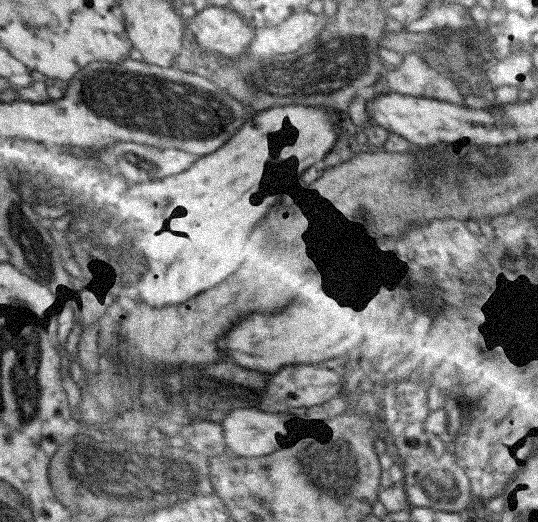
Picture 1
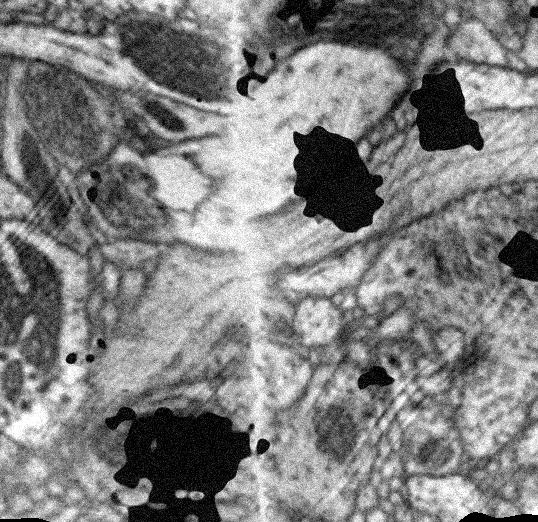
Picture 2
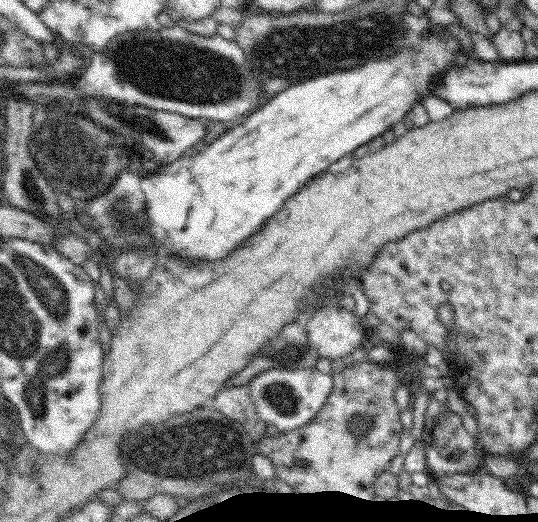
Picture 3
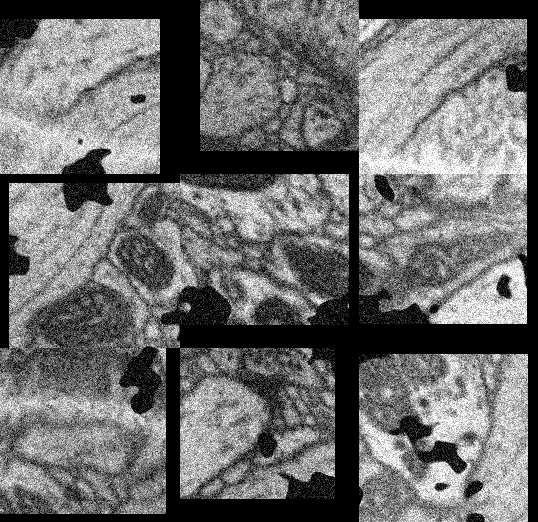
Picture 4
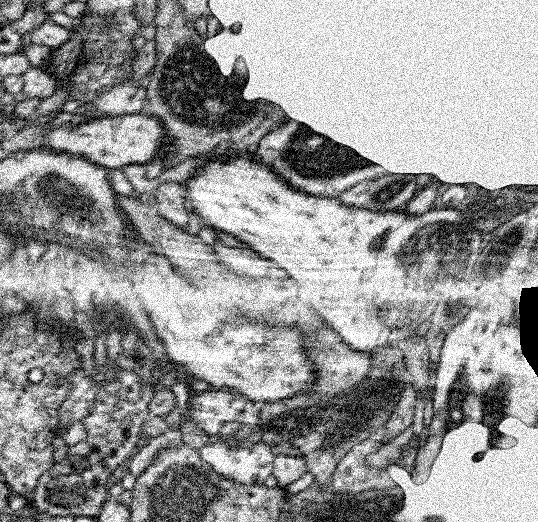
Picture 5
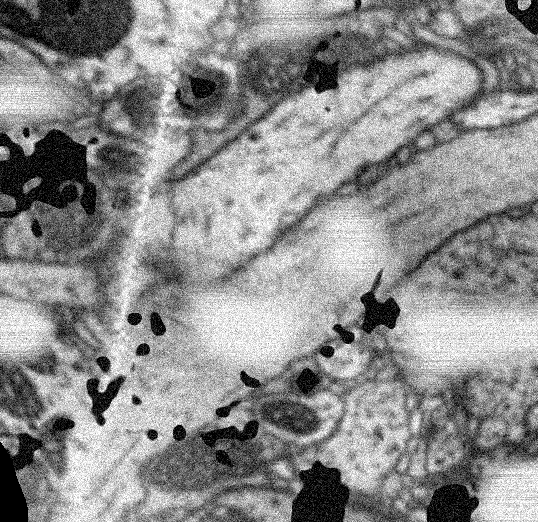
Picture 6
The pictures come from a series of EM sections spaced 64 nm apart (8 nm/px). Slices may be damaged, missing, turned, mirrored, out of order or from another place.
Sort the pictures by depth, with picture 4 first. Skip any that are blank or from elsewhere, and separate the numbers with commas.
4, 6, 3, 2, 1, 5

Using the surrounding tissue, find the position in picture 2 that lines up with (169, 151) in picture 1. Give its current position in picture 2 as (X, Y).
(207, 111)

